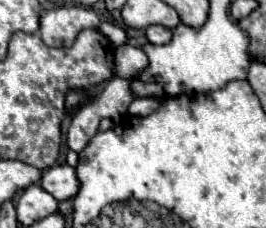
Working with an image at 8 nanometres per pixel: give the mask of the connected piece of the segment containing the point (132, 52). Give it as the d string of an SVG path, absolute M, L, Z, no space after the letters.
M125 44L115 52L115 74L121 78L135 78L147 68L147 56L141 48Z

